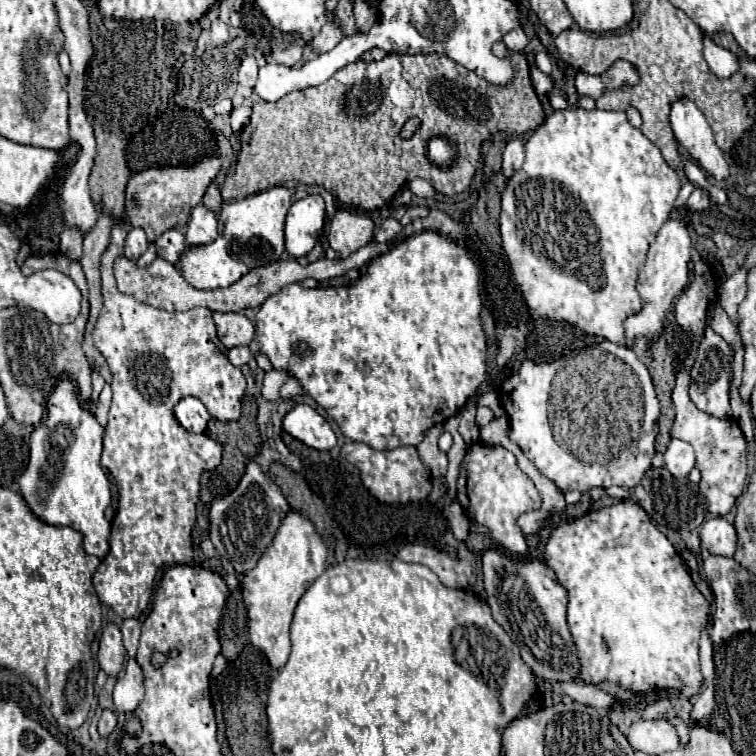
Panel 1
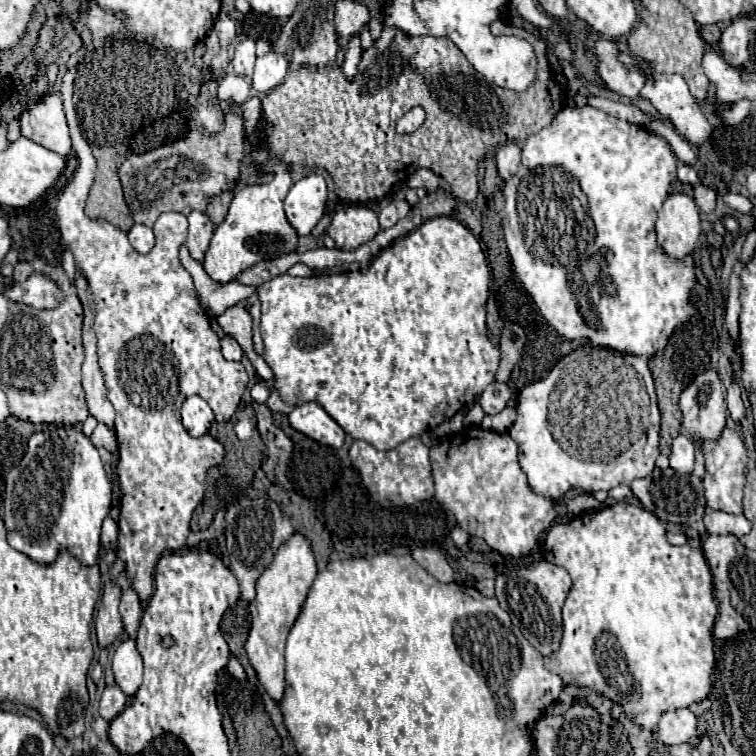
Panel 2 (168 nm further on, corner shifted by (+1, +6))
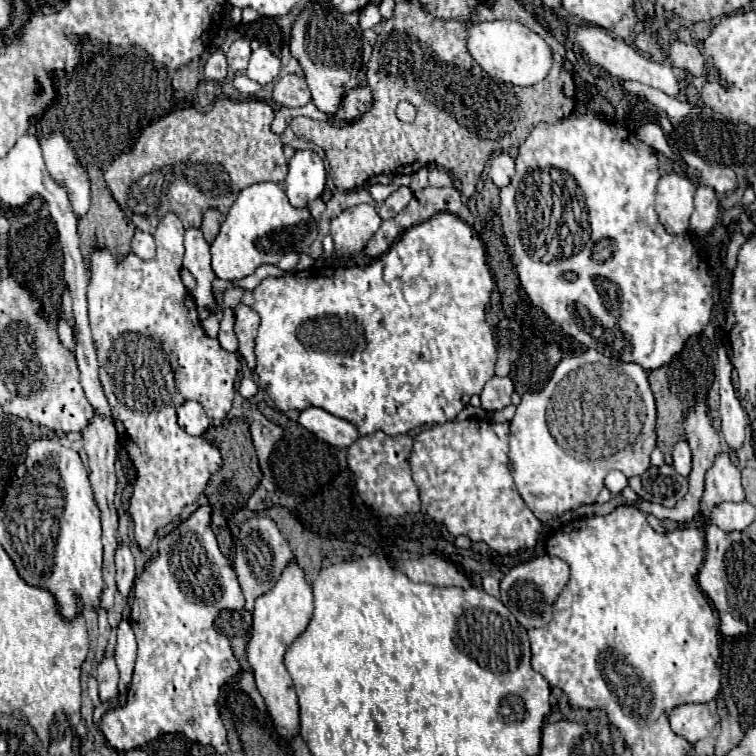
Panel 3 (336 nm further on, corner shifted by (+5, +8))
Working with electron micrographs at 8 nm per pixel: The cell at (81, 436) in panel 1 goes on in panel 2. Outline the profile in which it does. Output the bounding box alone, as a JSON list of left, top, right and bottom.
[4,426,112,566]

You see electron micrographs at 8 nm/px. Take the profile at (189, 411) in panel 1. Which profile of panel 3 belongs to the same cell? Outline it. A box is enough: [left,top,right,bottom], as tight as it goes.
[178,400,210,436]

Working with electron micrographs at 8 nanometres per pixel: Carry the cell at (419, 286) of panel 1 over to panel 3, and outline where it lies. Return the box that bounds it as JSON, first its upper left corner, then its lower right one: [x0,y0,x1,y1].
[254,212,496,436]

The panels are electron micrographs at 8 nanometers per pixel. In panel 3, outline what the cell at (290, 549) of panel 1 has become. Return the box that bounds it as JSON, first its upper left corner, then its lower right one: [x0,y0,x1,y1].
[246,560,314,738]

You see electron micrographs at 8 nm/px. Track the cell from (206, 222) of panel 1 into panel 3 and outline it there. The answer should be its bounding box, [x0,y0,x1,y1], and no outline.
[184,228,216,310]

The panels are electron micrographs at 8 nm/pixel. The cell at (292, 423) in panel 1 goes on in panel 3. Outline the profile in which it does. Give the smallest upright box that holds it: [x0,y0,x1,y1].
[296,406,358,448]

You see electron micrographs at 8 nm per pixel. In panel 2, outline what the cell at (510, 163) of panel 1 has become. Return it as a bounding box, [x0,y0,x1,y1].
[496,144,520,180]

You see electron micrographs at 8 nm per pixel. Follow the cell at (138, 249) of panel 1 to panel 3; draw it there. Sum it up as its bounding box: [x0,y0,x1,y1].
[132,230,154,260]

